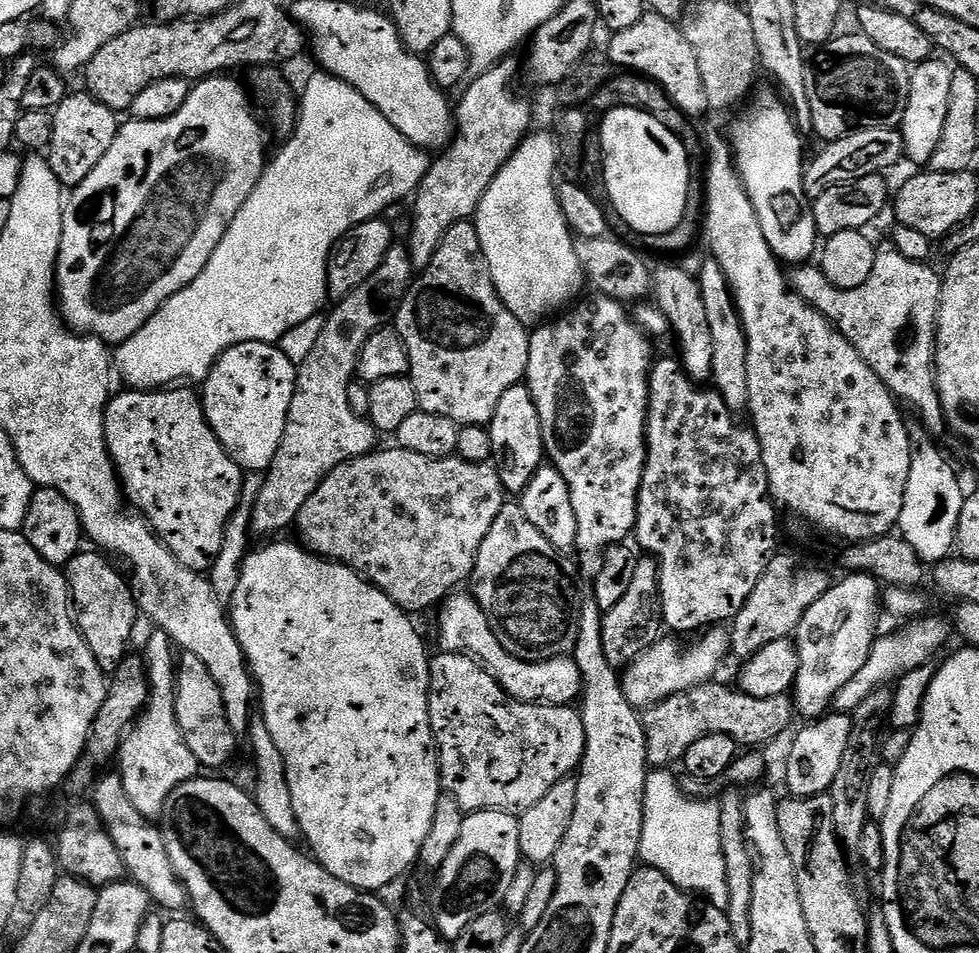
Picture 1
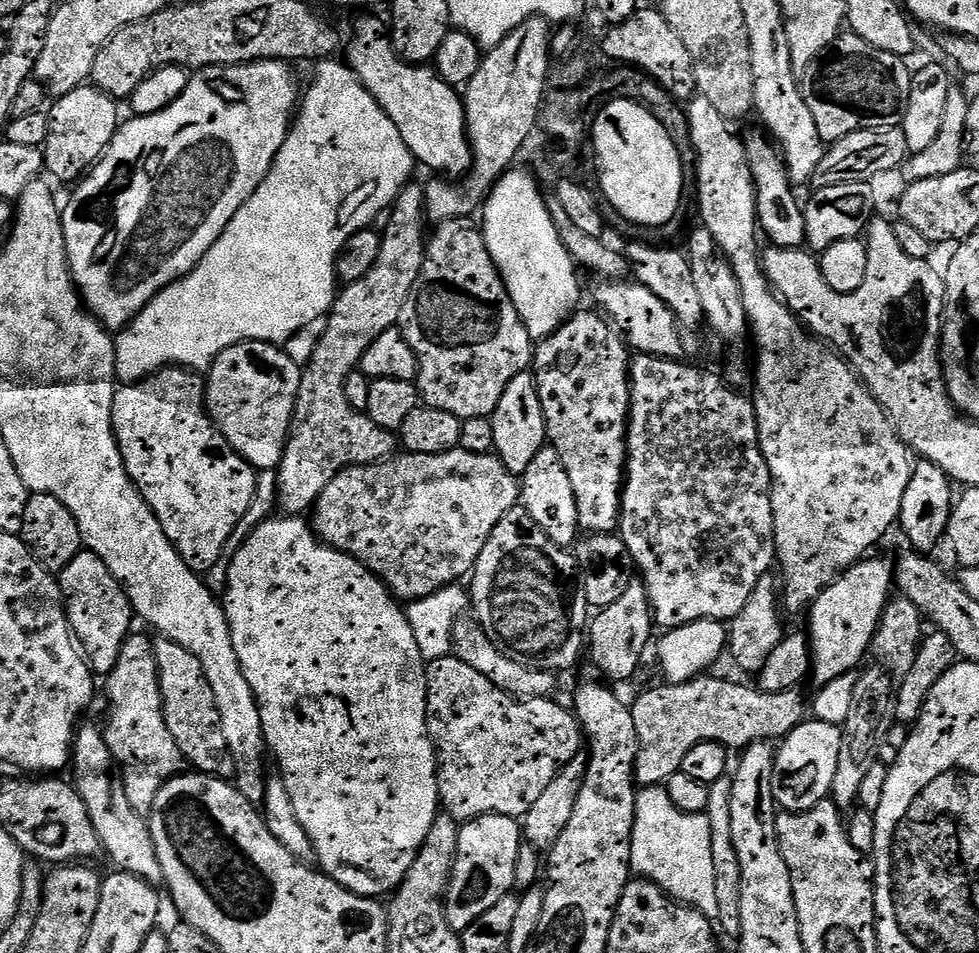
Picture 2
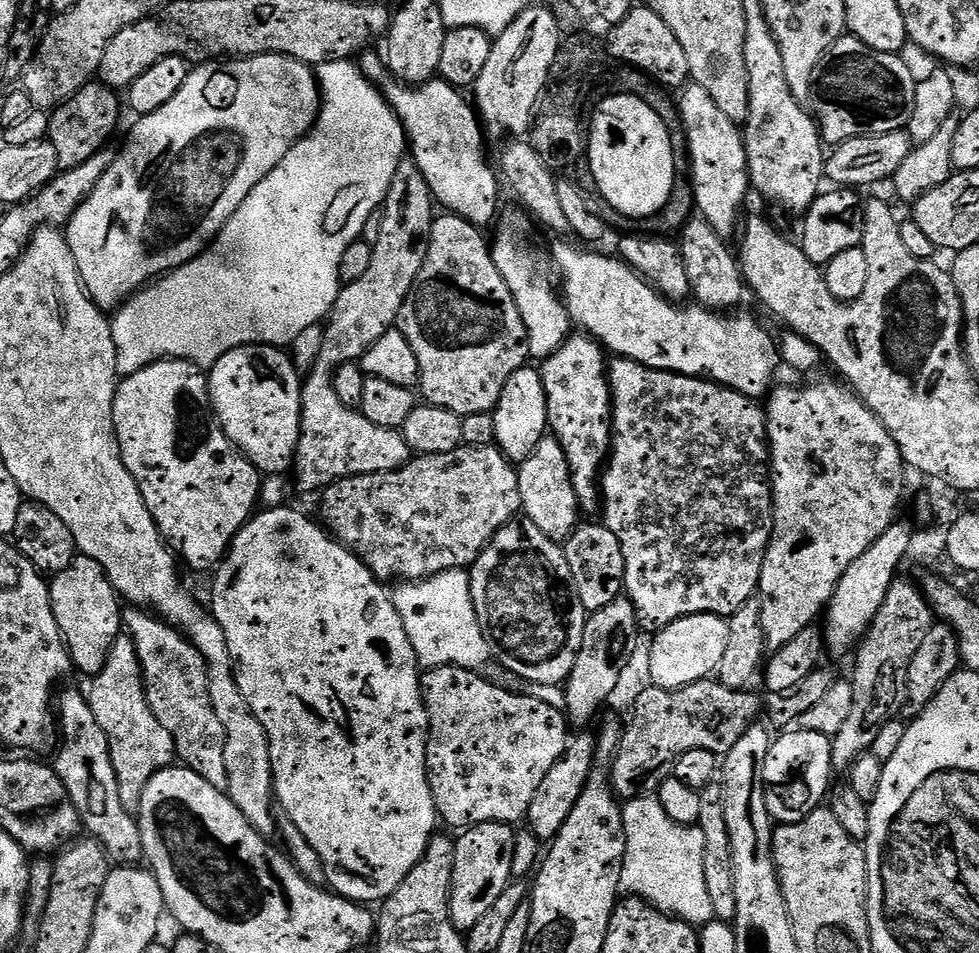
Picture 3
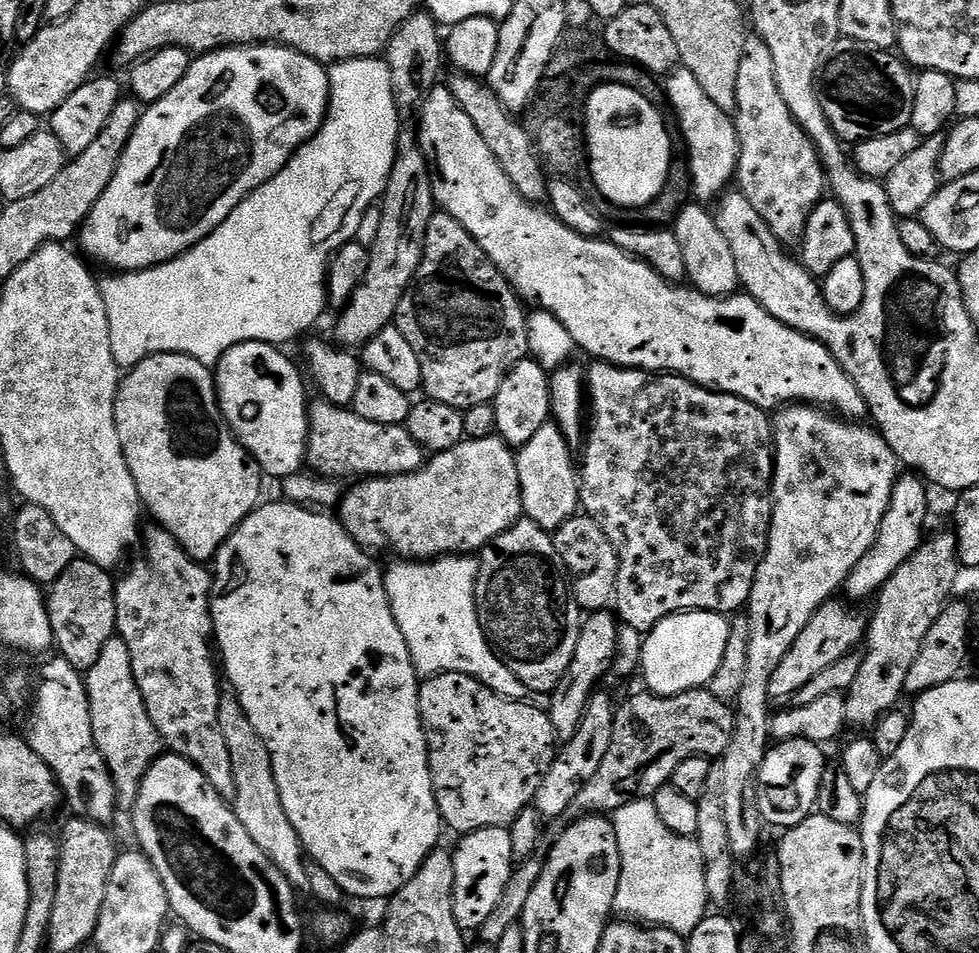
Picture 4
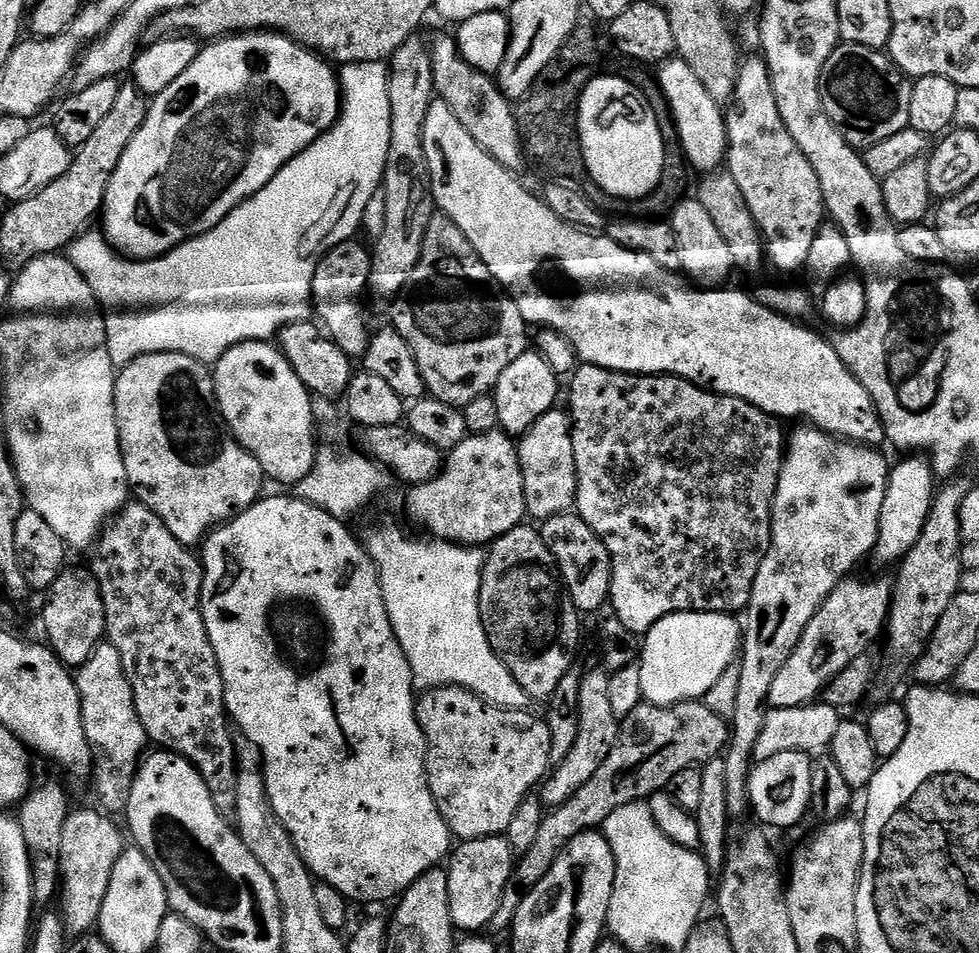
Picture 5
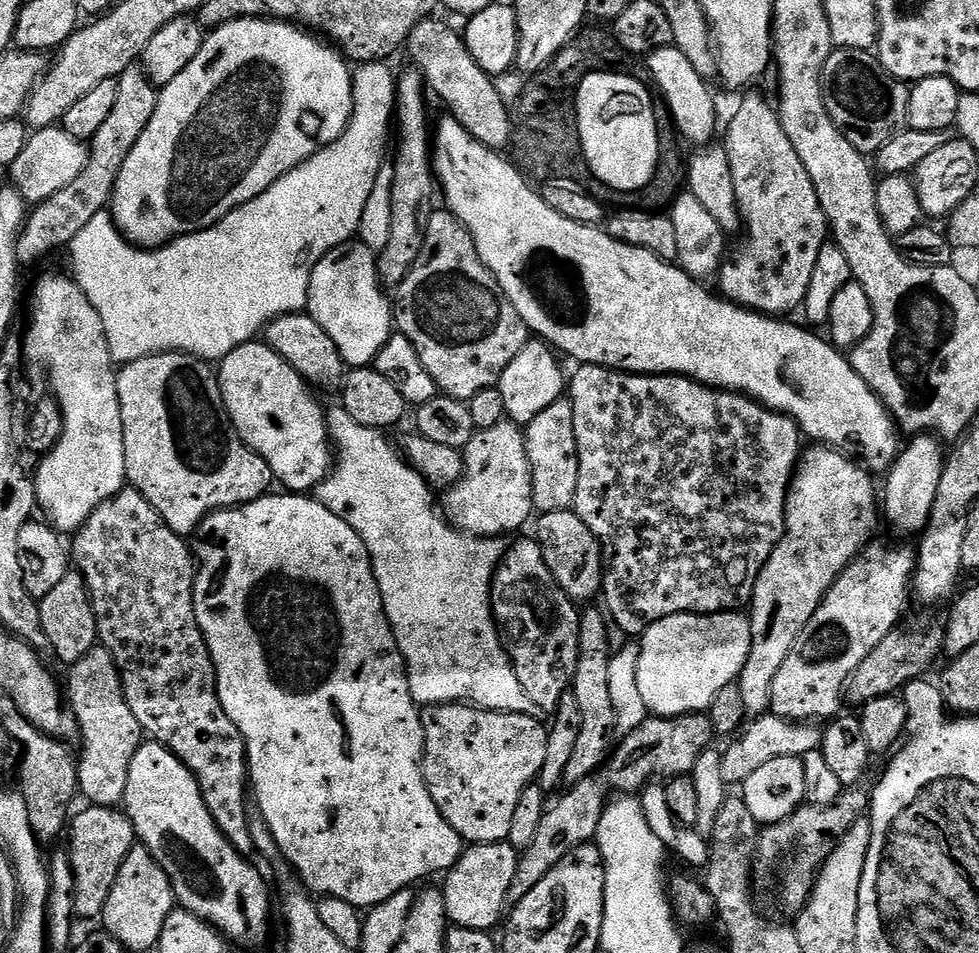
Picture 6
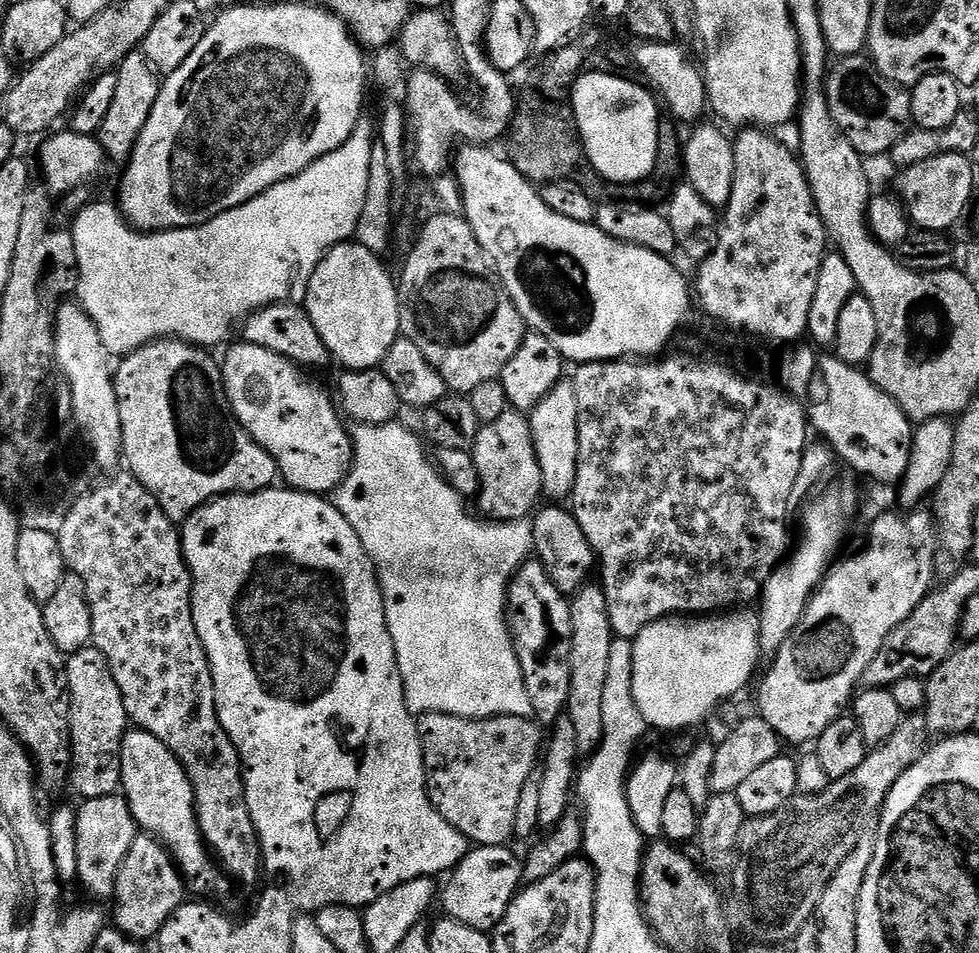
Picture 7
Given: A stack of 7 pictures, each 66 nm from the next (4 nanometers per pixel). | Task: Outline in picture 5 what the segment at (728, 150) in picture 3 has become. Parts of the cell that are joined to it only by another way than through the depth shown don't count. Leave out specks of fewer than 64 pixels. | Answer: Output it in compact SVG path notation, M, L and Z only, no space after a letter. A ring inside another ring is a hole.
M669 58L659 65L658 71L658 88L660 84L669 106L672 107L672 116L676 119L676 132L680 135L685 158L700 171L700 174L717 171L725 163L728 154L728 121L721 101L710 98L710 93L706 91L706 86L702 86L698 74L694 74L694 70L690 70L690 66L684 60Z

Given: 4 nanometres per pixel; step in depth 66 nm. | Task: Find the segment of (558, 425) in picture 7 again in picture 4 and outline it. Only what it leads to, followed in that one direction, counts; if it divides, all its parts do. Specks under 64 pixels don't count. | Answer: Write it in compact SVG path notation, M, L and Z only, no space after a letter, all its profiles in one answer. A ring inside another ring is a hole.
M555 422L544 424L542 430L538 430L538 434L534 434L534 438L530 438L530 442L526 442L516 452L524 516L549 534L555 533L562 522L577 515L581 507L578 464L572 461L572 452L573 445L569 444Z

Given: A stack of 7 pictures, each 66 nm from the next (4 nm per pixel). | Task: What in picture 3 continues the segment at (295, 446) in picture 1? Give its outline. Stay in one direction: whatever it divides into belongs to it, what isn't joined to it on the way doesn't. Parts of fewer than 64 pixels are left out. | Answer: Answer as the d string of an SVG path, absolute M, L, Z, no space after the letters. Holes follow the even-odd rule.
M406 158L390 182L382 211L380 229L372 244L370 270L362 278L347 281L341 287L323 325L320 353L300 390L300 437L294 461L294 484L304 492L316 492L347 476L378 474L398 470L413 459L414 453L398 428L374 426L353 405L342 402L336 389L336 374L343 364L357 363L391 328L397 327L400 311L426 262L428 239L434 219L432 191L418 170L415 160Z

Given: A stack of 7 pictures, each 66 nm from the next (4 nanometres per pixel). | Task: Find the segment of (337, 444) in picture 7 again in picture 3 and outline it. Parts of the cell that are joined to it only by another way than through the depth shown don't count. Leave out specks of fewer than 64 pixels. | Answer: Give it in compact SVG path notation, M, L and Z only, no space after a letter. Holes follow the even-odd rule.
M245 344L243 348L231 348L222 354L207 373L212 410L220 420L222 430L264 476L282 476L293 467L300 437L302 376L296 373L291 358L284 352L287 351L270 344Z

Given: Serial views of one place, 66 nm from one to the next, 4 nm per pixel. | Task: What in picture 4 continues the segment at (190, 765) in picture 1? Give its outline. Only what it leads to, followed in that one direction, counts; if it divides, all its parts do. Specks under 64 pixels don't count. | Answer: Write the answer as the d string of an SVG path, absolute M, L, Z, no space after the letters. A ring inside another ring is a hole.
M114 635L110 642L106 642L98 662L86 673L86 683L94 738L100 744L100 752L112 775L119 803L131 810L136 807L144 775L162 755L162 741L154 722L150 722L150 714L138 690L138 682L134 680L130 650L121 636Z

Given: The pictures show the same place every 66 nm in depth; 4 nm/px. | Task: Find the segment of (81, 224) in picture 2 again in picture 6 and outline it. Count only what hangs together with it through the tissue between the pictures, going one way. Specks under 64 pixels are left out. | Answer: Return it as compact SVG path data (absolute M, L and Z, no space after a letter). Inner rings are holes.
M275 18L232 20L229 24L223 24L221 28L211 29L205 35L202 50L198 50L194 62L190 62L190 66L186 66L186 70L182 70L182 74L178 74L174 82L163 85L159 89L154 106L154 118L150 118L146 130L142 130L142 138L138 138L134 150L130 150L116 179L110 211L116 227L120 230L120 235L129 244L134 244L141 250L163 248L165 244L171 244L180 236L188 236L192 232L201 232L214 226L223 216L230 214L240 205L249 204L251 200L258 198L258 194L274 186L278 178L282 178L299 164L306 163L315 152L328 144L333 144L348 129L352 117L353 69L349 61L335 47L329 46L323 39L320 41L315 38L320 39L295 23Z

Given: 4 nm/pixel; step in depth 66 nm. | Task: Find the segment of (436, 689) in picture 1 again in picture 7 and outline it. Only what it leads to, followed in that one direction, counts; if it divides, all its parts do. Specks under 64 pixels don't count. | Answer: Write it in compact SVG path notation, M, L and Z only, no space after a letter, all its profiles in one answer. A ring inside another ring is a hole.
M426 712L419 717L418 723L420 726L420 741L424 751L424 768L428 772L428 797L432 799L432 804L438 810L438 814L442 814L442 818L446 818L446 822L450 822L450 826L454 826L454 830L461 832L473 845L507 845L509 843L508 839L511 841L514 836L514 814L518 811L518 797L522 794L522 786L526 786L526 778L530 778L530 774L537 771L538 761L542 756L541 729L535 719L526 716L490 716L487 720L467 720L461 716Z

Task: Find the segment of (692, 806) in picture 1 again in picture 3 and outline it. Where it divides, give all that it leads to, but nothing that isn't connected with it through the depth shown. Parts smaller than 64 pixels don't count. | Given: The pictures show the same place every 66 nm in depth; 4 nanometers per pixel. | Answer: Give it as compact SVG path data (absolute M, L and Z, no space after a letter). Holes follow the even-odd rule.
M652 794L636 797L623 805L626 830L626 854L620 879L621 889L628 896L647 900L659 912L667 912L677 920L685 920L693 926L703 926L714 920L714 906L710 904L710 890L706 886L706 838L699 826L679 824L663 809L662 802Z

